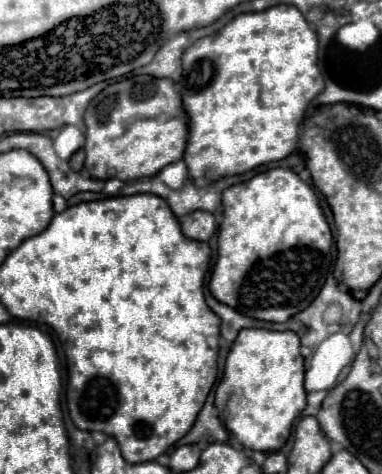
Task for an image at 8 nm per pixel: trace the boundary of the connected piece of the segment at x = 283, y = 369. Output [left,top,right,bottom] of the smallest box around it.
[215,328,307,452]

